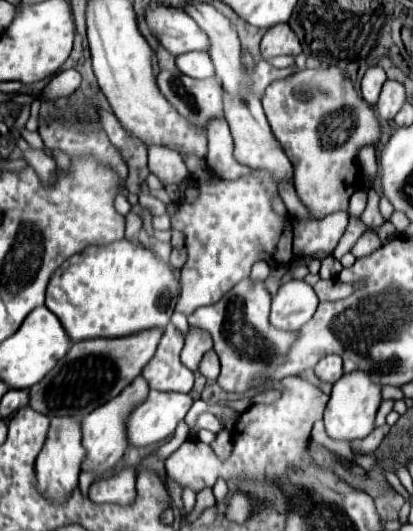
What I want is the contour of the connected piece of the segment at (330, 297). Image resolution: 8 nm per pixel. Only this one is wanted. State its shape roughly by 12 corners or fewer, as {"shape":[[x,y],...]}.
{"shape":[[338,278],[320,279],[313,288],[320,302],[350,296],[358,286]]}

